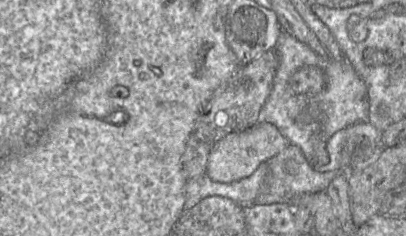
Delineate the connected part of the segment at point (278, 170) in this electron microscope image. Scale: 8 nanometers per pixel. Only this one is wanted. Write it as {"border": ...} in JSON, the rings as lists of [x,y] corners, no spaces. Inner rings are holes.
{"border":[[[289,143],[277,155],[267,161],[268,173],[264,177],[264,183],[260,187],[259,193],[253,204],[265,205],[272,203],[294,202],[300,195],[326,191],[330,182],[339,174],[340,171],[332,170],[327,172],[316,171],[307,161],[301,149],[295,144]],[[293,159],[298,163],[298,170],[294,174],[289,174],[285,170],[285,162]]]}

